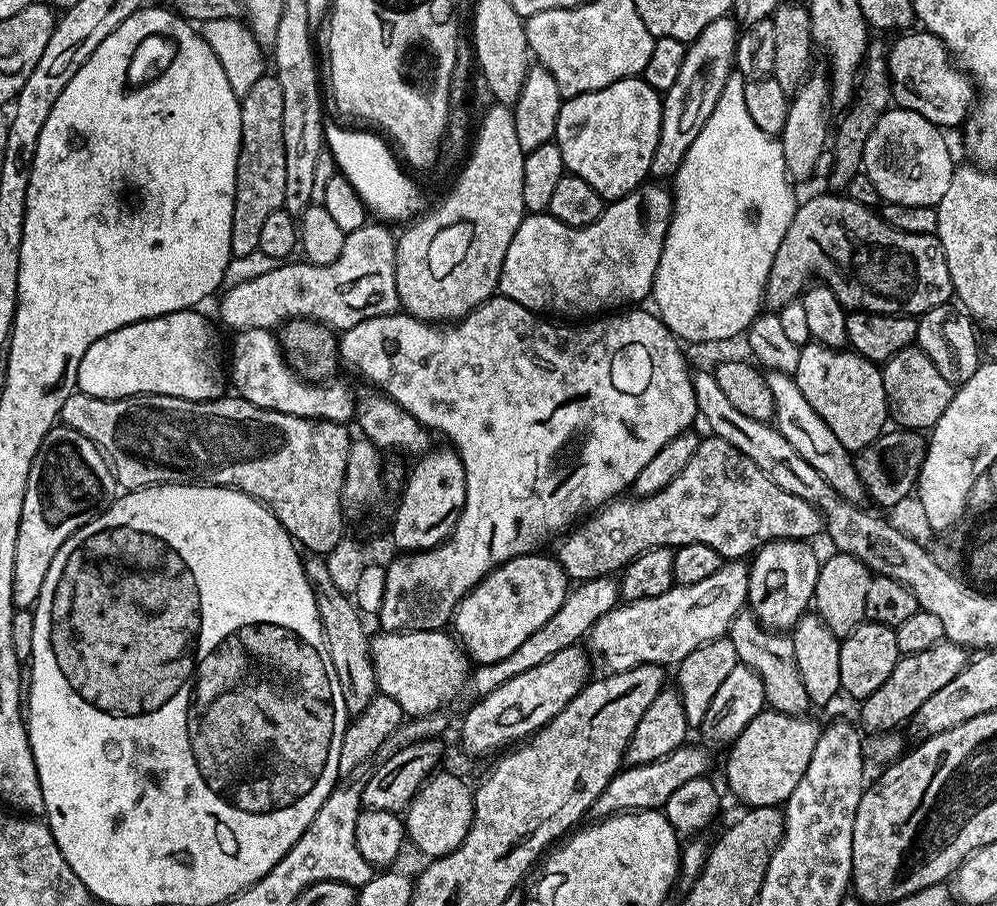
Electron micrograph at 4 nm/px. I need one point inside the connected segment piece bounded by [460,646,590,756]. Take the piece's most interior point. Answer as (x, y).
(513, 711)

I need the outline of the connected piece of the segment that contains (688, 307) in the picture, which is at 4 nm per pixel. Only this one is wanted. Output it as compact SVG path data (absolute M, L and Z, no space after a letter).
M739 74L728 77L714 114L706 118L706 126L694 138L694 146L686 150L686 158L674 177L672 217L650 300L656 303L655 315L680 342L712 344L715 340L732 340L739 332L740 335L747 333L761 311L774 254L778 254L778 246L782 246L782 238L786 238L786 230L798 207L779 139L758 130L754 118L746 111L745 83Z

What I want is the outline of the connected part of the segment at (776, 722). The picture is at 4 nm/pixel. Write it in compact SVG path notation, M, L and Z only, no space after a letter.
M765 710L759 712L754 718L750 718L750 722L746 726L746 730L742 730L742 734L738 734L738 738L732 741L727 749L728 761L724 764L724 776L728 779L728 788L744 803L748 808L774 808L783 805L790 798L790 794L794 794L794 786L798 786L798 782L802 782L802 774L806 774L806 766L810 766L810 757L814 754L814 746L818 746L818 738L822 727L821 721L808 720L807 715L791 716L790 714L782 714L781 712L773 712Z

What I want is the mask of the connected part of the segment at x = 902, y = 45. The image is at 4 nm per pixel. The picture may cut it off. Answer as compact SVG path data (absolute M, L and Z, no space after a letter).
M908 30L893 40L896 41L887 49L887 61L895 107L922 114L926 122L941 130L959 129L978 96L972 77L958 67L946 45L933 32Z

